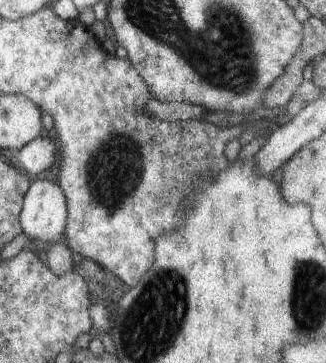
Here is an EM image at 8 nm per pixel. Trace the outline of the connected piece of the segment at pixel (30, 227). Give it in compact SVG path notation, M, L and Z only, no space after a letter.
M47 179L30 181L19 215L22 232L41 242L65 240L68 210L61 187Z

